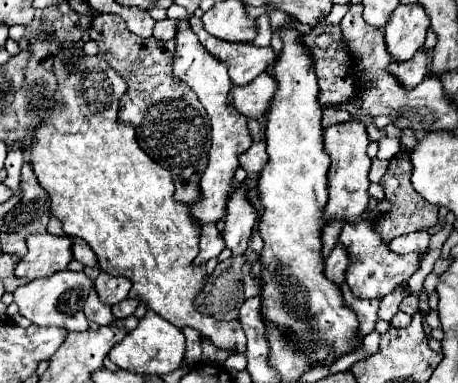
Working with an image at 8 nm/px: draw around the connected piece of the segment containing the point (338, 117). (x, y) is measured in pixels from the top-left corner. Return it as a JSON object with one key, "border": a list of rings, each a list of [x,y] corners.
{"border":[[[323,107],[322,110],[322,126],[327,129],[331,125],[337,125],[337,123],[345,123],[349,121],[351,115],[345,111],[345,109],[337,109],[337,107]]]}

